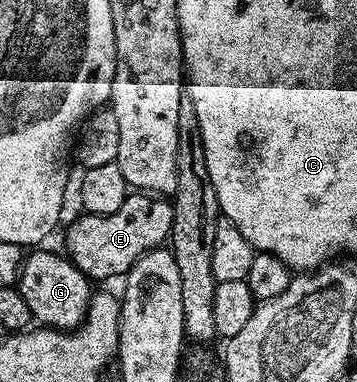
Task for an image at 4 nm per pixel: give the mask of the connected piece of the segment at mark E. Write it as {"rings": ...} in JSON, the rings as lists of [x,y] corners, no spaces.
{"rings":[[[127,192],[120,211],[108,215],[83,212],[66,229],[65,256],[91,282],[106,281],[109,277],[125,278],[138,260],[153,249],[161,249],[169,242],[174,206],[165,196]]]}

